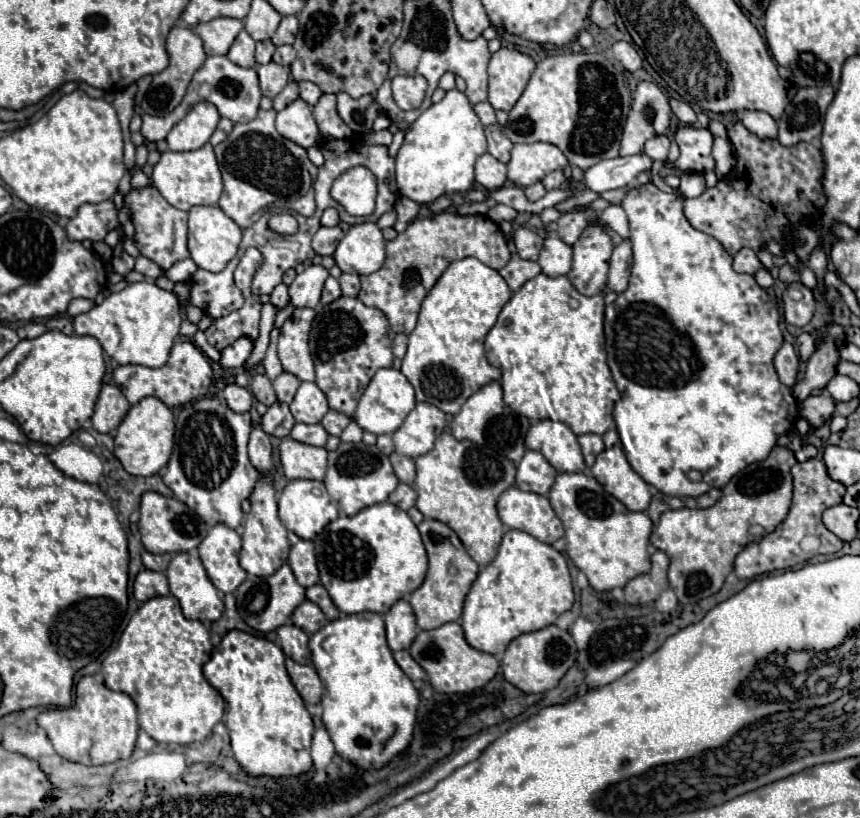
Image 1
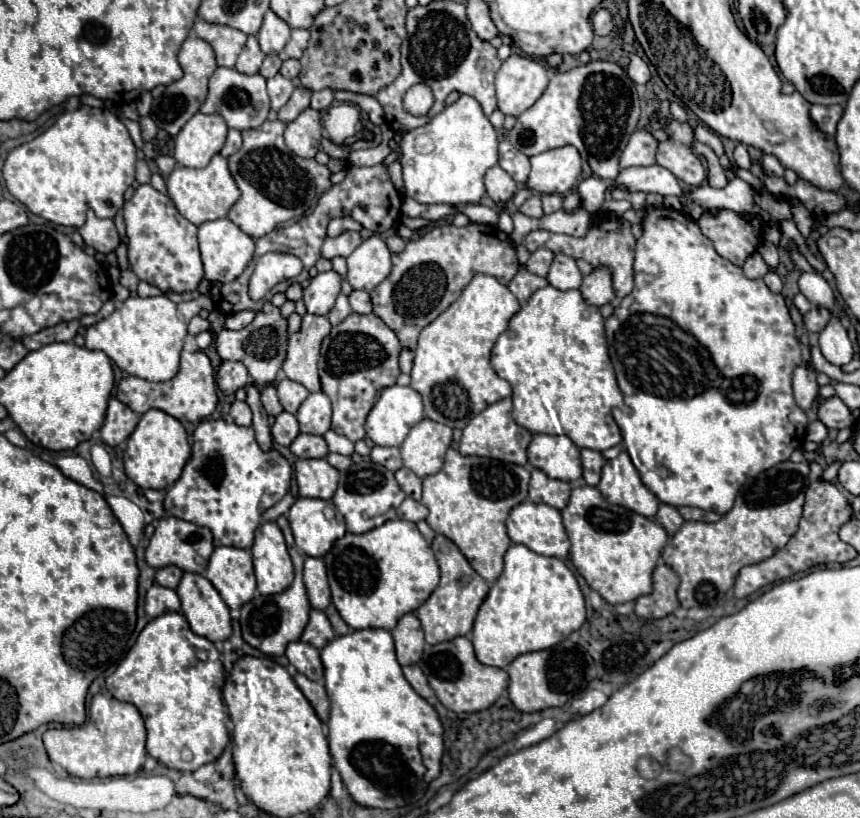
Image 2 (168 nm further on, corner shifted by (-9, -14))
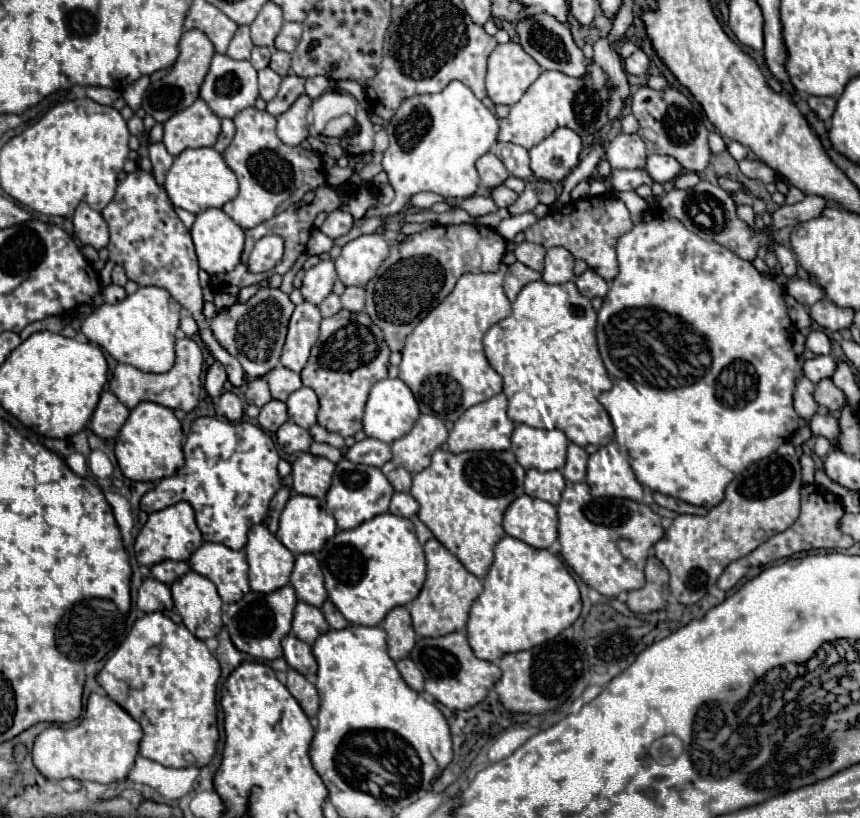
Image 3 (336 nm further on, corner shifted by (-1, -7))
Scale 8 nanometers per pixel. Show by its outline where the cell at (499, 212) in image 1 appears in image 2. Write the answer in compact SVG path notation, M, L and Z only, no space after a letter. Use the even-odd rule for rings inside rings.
M458 204L456 212L466 214L476 224L490 224L494 226L498 222L498 212L492 208L486 208L482 204Z

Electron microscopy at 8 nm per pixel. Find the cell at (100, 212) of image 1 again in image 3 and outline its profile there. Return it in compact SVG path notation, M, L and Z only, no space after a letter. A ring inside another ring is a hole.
M84 201L76 207L72 223L82 245L92 245L98 251L108 245L108 225L104 223L102 213L90 209Z

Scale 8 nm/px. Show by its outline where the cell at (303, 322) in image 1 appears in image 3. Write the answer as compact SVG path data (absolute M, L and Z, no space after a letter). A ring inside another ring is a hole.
M300 303L296 305L290 325L288 325L288 337L286 345L282 351L282 365L300 373L308 361L310 349L318 339L318 329L320 329L322 315L316 305L312 303Z

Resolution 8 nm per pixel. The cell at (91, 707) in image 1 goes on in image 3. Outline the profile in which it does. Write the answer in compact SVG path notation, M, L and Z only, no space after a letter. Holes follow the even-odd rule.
M90 693L86 713L76 727L48 727L34 741L34 765L42 775L52 779L76 777L80 781L96 781L110 785L124 781L138 755L142 727L110 697Z

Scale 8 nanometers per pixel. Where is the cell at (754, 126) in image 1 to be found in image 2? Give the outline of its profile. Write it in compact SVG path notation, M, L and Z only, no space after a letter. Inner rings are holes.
M768 154L762 156L762 172L764 176L784 176L784 168L780 166L778 158L772 158Z

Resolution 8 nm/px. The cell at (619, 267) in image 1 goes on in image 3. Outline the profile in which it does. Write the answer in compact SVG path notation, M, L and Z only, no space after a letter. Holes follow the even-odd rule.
M584 197L578 201L570 201L560 211L550 211L546 217L538 219L532 227L524 229L526 241L538 243L546 249L564 247L574 257L584 259L592 271L596 271L602 279L612 281L618 275L616 261L616 243L618 239L632 229L632 219L626 205L614 197Z

